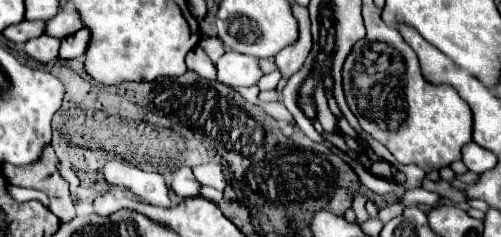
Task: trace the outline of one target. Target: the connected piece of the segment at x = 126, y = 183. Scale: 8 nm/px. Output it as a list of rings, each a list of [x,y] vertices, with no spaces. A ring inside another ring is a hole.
[[[107,161],[103,171],[105,171],[107,183],[127,187],[131,193],[135,193],[143,201],[163,205],[163,207],[171,205],[169,187],[161,175],[141,171],[137,167],[121,163],[121,161]]]

